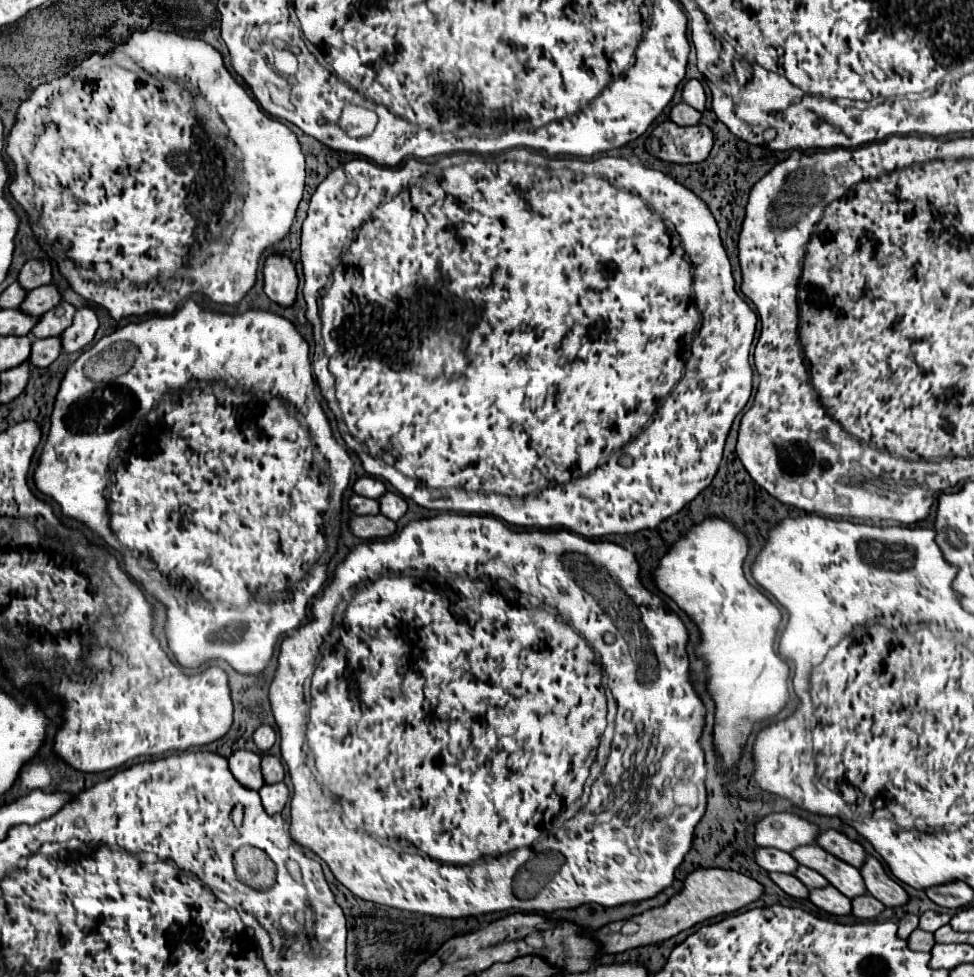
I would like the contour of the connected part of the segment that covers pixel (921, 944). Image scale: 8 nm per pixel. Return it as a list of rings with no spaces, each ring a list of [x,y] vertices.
[[[920,928],[914,930],[912,936],[908,938],[908,946],[910,946],[912,950],[920,950],[920,952],[930,952],[930,950],[934,948],[934,944],[936,944],[934,934],[928,934],[928,932],[920,930]]]

